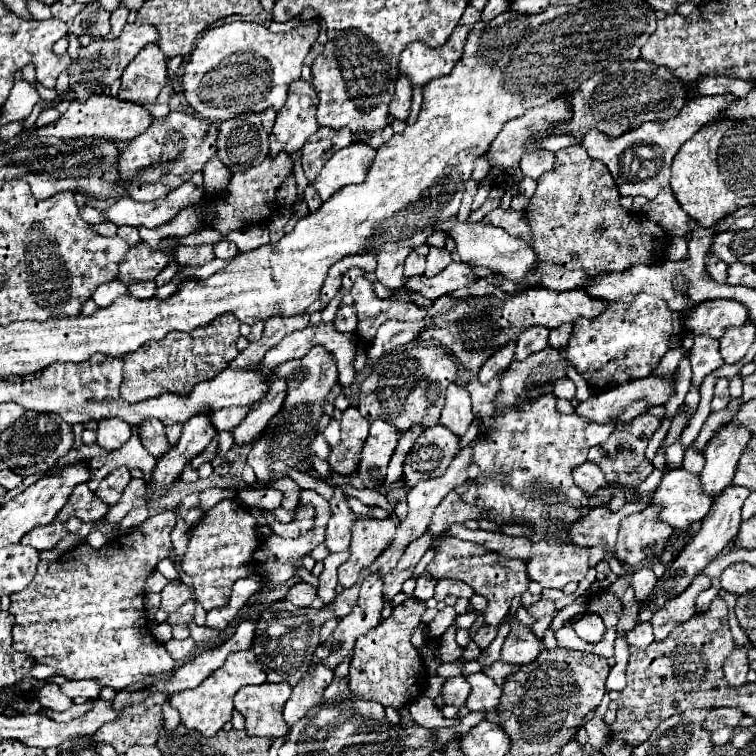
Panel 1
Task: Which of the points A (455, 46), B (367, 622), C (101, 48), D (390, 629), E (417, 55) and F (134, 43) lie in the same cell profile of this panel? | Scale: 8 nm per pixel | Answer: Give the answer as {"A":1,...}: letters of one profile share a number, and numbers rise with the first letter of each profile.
{"A":1,"B":2,"C":3,"D":4,"E":1,"F":3}

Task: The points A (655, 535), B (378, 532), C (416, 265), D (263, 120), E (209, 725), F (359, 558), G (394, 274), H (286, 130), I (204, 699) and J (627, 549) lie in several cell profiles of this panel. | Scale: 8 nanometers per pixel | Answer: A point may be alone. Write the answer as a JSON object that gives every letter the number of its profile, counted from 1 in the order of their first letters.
{"A":1,"B":2,"C":3,"D":4,"E":5,"F":2,"G":6,"H":7,"I":5,"J":1}

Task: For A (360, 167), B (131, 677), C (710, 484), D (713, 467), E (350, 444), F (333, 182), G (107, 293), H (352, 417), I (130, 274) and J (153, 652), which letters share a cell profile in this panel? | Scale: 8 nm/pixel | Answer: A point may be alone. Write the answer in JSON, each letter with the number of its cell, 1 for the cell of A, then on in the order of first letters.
{"A":1,"B":2,"C":3,"D":3,"E":4,"F":1,"G":5,"H":4,"I":6,"J":2}

